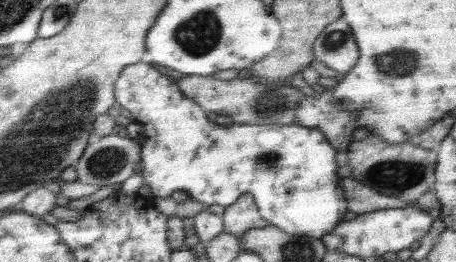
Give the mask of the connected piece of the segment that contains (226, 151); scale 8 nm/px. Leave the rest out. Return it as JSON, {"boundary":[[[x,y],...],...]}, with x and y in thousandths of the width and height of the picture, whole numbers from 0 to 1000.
{"boundary":[[[303,237],[287,244],[287,263],[279,263],[279,279],[270,279],[270,294],[261,294],[261,324],[250,324],[250,355],[261,355],[261,393],[270,416],[279,416],[296,447],[296,462],[314,473],[316,500],[305,511],[305,531],[318,553],[318,588],[311,595],[314,630],[311,672],[316,706],[331,718],[336,756],[364,756],[384,729],[401,729],[425,763],[439,767],[450,782],[491,782],[493,790],[511,782],[535,737],[550,737],[559,775],[572,809],[572,821],[599,863],[616,870],[621,885],[636,893],[669,893],[682,905],[706,908],[721,889],[737,859],[754,840],[754,821],[763,805],[761,771],[757,767],[750,714],[741,710],[748,679],[739,676],[739,634],[735,599],[739,573],[721,550],[717,527],[706,500],[691,489],[660,485],[656,473],[638,477],[555,477],[507,473],[504,481],[482,481],[471,466],[463,466],[450,439],[452,424],[432,401],[432,389],[401,363],[397,332],[375,294],[353,286],[333,244]]]}

